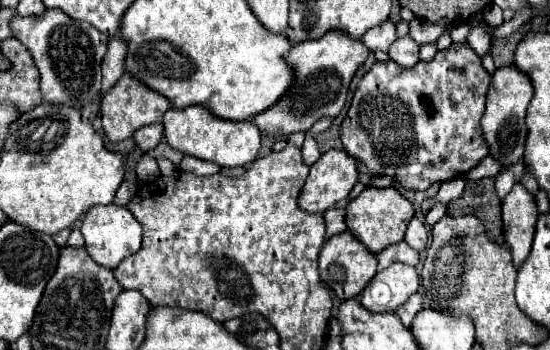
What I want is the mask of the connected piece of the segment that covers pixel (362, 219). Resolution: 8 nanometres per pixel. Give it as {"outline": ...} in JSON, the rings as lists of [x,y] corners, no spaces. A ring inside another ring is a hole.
{"outline":[[[368,186],[358,198],[354,198],[348,204],[346,212],[348,212],[348,216],[346,216],[348,230],[360,242],[364,242],[364,246],[374,254],[378,254],[380,250],[392,246],[392,244],[402,242],[404,234],[406,234],[406,228],[408,228],[408,222],[414,216],[412,204],[392,186],[390,188],[372,188],[372,186]]]}

